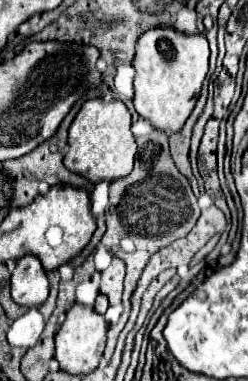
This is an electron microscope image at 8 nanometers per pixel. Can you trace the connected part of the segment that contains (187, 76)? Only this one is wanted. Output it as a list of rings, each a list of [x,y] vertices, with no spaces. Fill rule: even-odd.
[[[174,28],[146,30],[136,42],[134,56],[134,108],[154,128],[176,132],[184,126],[200,96],[202,82],[208,74],[208,40],[204,34],[188,36]]]

